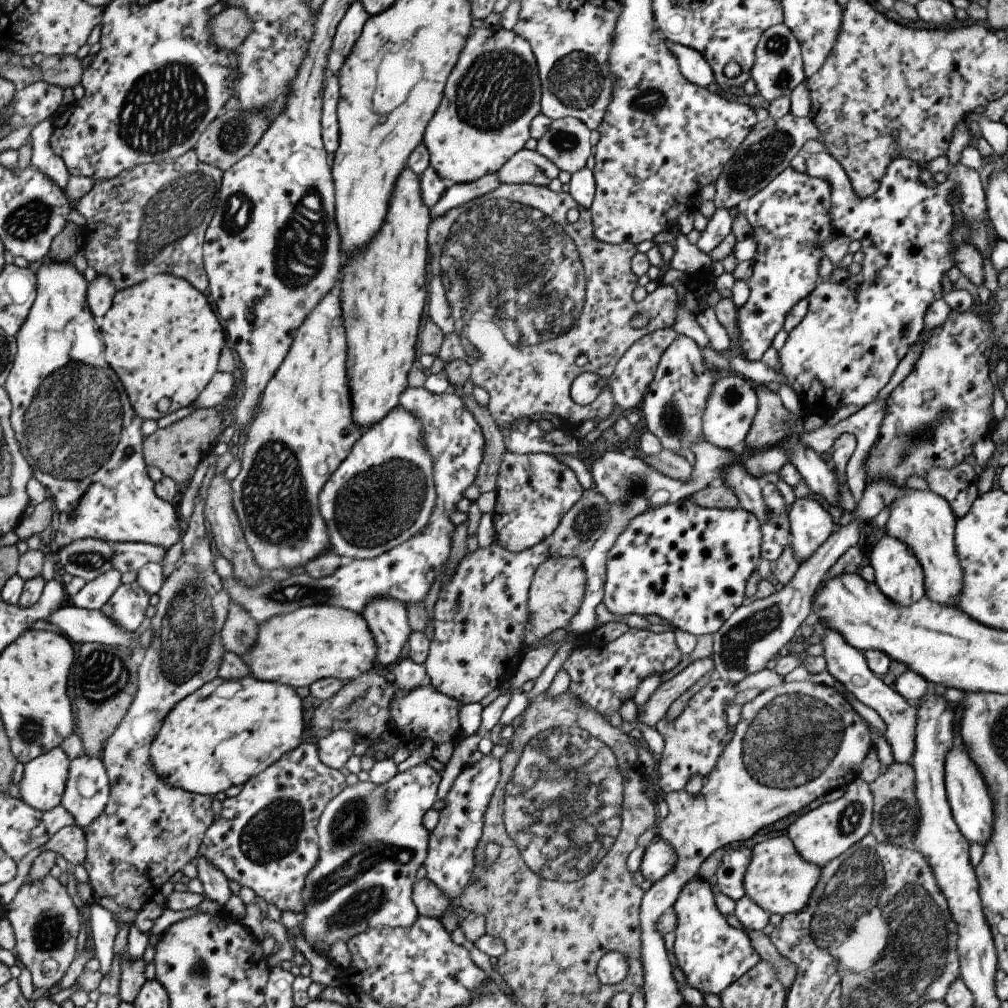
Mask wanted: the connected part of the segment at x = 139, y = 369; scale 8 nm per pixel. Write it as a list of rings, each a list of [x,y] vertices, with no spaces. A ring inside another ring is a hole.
[[[169,274],[156,275],[148,280],[142,281],[140,284],[126,288],[126,290],[117,291],[114,295],[112,306],[102,318],[97,319],[97,323],[103,343],[104,358],[110,365],[110,368],[114,370],[118,378],[122,381],[132,408],[134,408],[134,410],[137,412],[137,415],[140,416],[143,421],[148,419],[157,421],[159,418],[162,418],[171,412],[175,412],[180,408],[191,406],[194,403],[194,400],[200,396],[202,390],[206,388],[206,385],[217,373],[217,366],[222,348],[225,344],[228,344],[227,334],[220,325],[214,310],[212,310],[212,306],[206,299],[206,296],[204,296],[204,294],[197,288],[194,288],[190,282],[186,282],[184,278],[178,278],[177,276]]]

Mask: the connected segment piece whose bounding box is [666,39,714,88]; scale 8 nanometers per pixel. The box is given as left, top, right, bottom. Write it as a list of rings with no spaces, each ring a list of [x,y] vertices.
[[[666,39],[666,44],[670,48],[670,52],[674,54],[674,58],[678,60],[680,72],[692,84],[701,86],[702,88],[714,82],[714,75],[710,63],[696,50],[687,46],[676,44]]]

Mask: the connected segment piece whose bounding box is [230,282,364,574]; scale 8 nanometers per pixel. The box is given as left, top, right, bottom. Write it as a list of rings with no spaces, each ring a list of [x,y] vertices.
[[[340,282],[318,302],[314,312],[306,316],[298,328],[294,342],[276,374],[266,385],[258,412],[246,428],[246,443],[238,454],[242,465],[239,474],[231,481],[232,504],[256,564],[265,574],[274,568],[290,571],[298,566],[305,567],[316,556],[331,550],[326,520],[318,508],[318,492],[350,454],[354,442],[364,434],[354,428],[350,392],[346,378],[346,332],[340,308]]]

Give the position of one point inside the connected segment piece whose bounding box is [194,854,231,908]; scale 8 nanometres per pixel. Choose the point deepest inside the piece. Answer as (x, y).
(216, 887)

